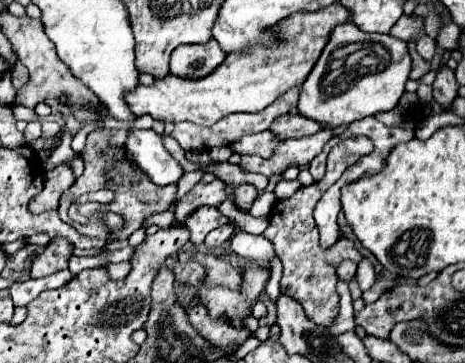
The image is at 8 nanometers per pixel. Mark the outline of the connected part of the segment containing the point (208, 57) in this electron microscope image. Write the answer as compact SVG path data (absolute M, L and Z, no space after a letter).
M211 38L207 44L179 46L171 54L171 74L181 78L203 78L225 60L225 52Z

